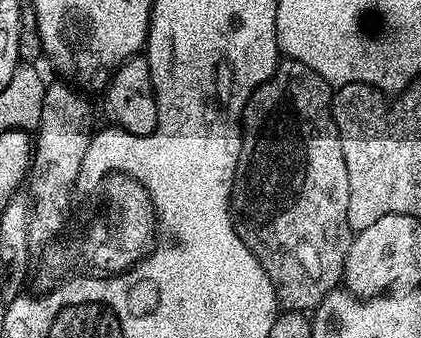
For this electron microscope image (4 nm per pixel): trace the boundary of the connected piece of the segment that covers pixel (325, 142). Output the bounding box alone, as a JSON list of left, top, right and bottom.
[229,58,353,312]

